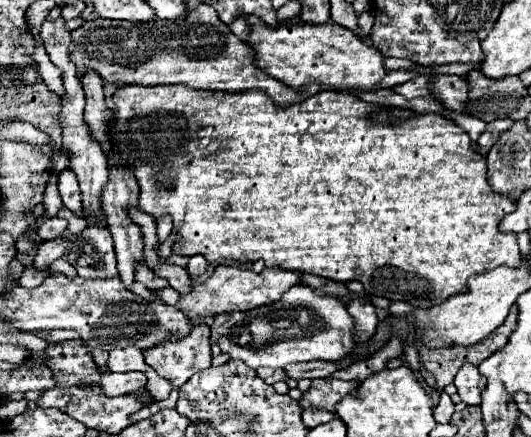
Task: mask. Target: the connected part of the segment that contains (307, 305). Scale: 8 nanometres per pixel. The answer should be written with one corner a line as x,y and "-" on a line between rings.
303,284
289,288
279,302
269,306
259,306
249,312
219,314
211,326
211,342
217,342
223,352
227,352
231,358
241,358
253,370
259,366
283,368
291,362
309,360
341,364
347,358
369,358
367,342
357,342
353,336
355,322
345,304
335,296
315,294
309,286

